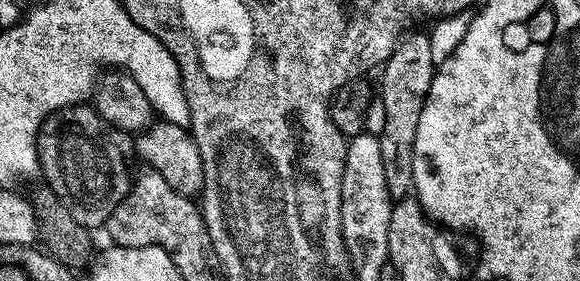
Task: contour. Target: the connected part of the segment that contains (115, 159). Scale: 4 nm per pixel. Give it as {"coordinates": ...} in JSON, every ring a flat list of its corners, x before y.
{"coordinates":[[90,105,65,107,49,115,38,134,38,159,45,182,69,207,80,225,101,228,130,191,132,139,116,125,106,123]]}

